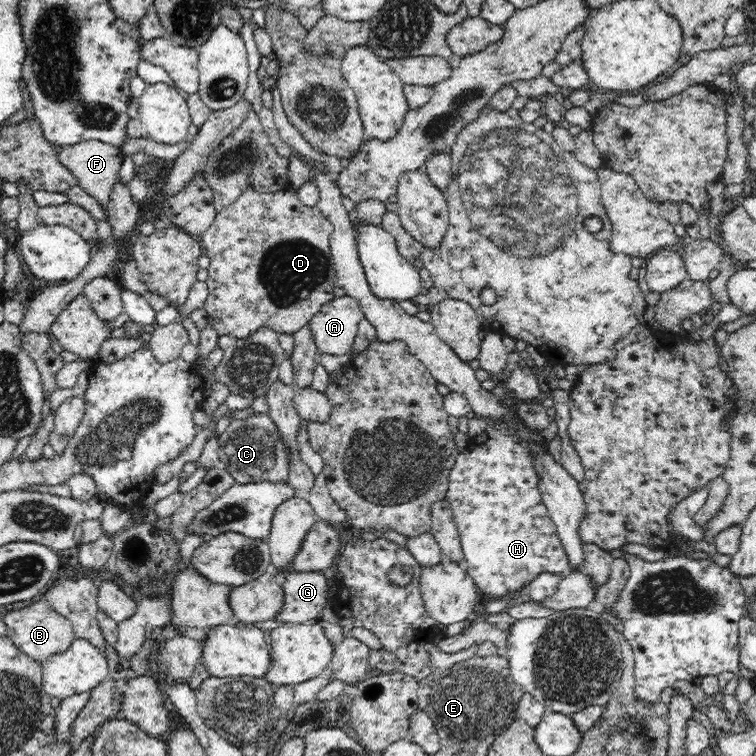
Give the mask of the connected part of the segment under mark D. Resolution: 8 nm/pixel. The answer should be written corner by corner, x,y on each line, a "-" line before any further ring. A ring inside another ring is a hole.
248,188
242,194
239,194
234,202
224,206
218,212
211,228
208,228
206,232
197,237
202,245
204,254
210,258
209,267
207,268
208,276
205,280
209,295
202,304
206,309
209,325
219,335
228,334
234,338
241,339
248,338
258,328
262,327
270,327
279,334
283,332
293,334
293,332
308,324
314,314
320,312
320,308
334,298
332,290
334,290
336,282
336,271
334,270
334,261
330,252
330,235
334,233
334,230
334,226
319,212
317,206
312,208
304,206
300,199
298,200
298,195
296,196
296,194
288,194
288,192
261,193
254,188

